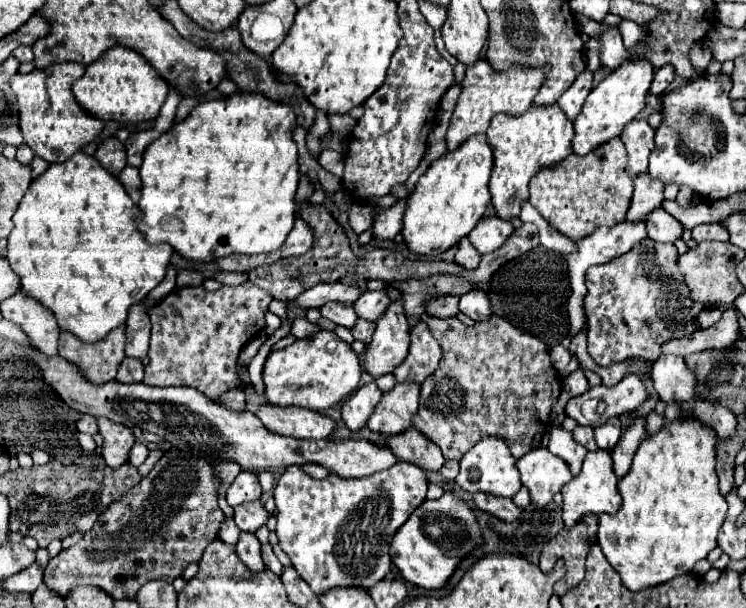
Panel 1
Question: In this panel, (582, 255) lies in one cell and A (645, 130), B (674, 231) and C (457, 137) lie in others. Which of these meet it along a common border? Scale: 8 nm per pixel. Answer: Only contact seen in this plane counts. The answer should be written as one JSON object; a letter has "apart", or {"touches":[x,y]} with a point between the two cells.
{"A":"apart","B":{"touches":[645,226]},"C":"apart"}

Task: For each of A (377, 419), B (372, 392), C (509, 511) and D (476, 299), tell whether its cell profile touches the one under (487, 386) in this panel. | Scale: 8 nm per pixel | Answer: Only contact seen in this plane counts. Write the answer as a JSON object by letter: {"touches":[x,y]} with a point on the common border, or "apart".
{"A":{"touches":[418,405]},"B":"apart","C":"apart","D":{"touches":[485,319]}}

